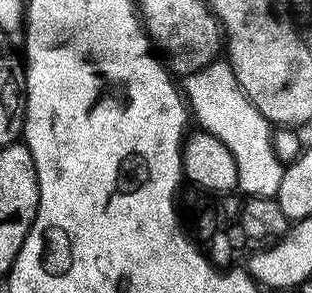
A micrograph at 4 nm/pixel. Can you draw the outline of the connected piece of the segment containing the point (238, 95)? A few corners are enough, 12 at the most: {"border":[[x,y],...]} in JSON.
{"border":[[229,63],[187,77],[198,126],[231,150],[245,197],[275,199],[273,127]]}

